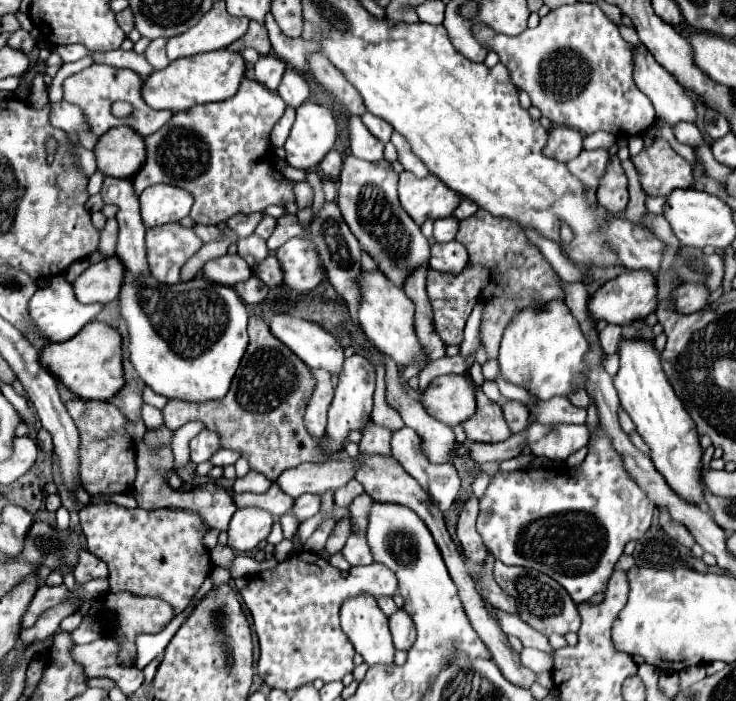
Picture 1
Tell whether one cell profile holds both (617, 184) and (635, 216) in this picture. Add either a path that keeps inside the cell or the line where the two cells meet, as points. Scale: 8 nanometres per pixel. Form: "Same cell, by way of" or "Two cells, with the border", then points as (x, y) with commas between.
Two cells, with the border (615, 215), (625, 210), (626, 202), (629, 200), (628, 179), (623, 171), (622, 162)

